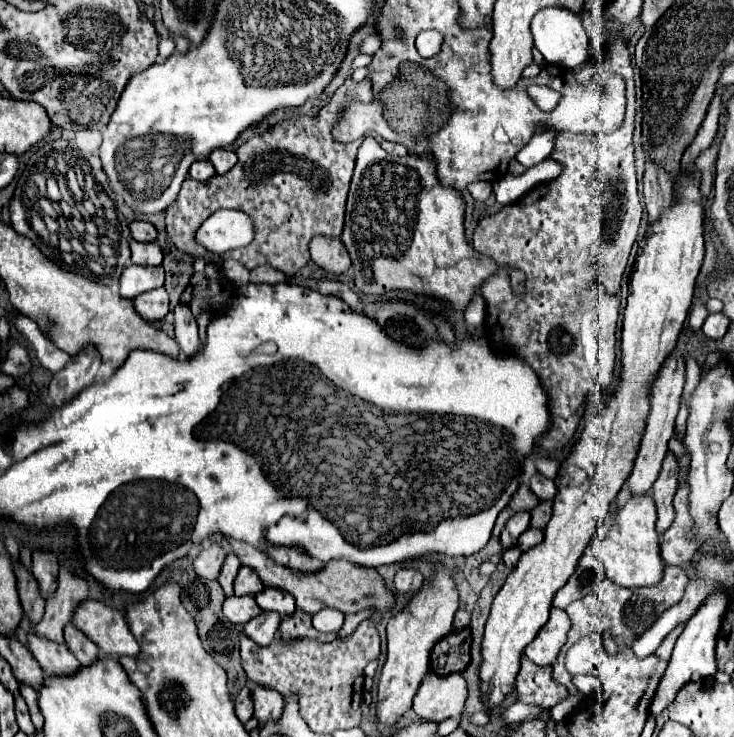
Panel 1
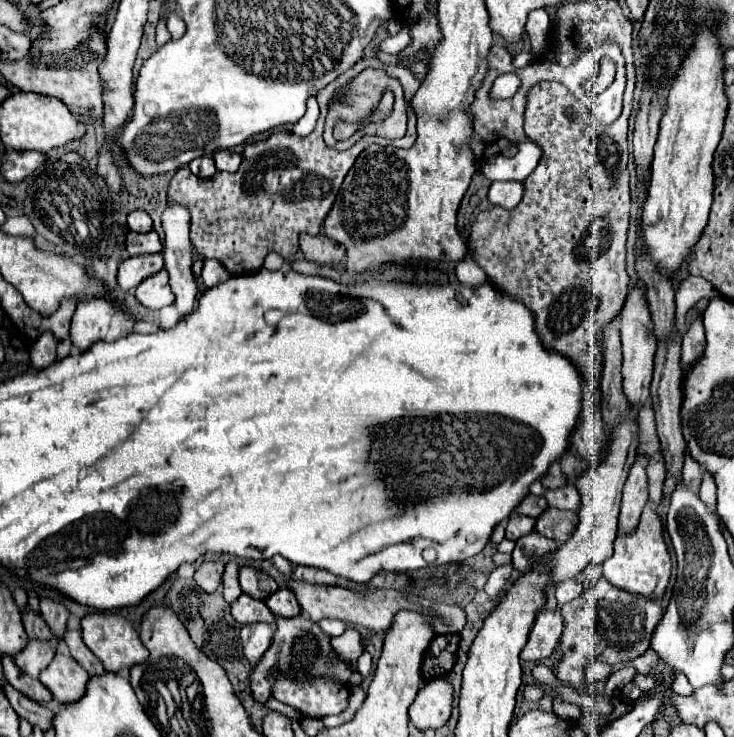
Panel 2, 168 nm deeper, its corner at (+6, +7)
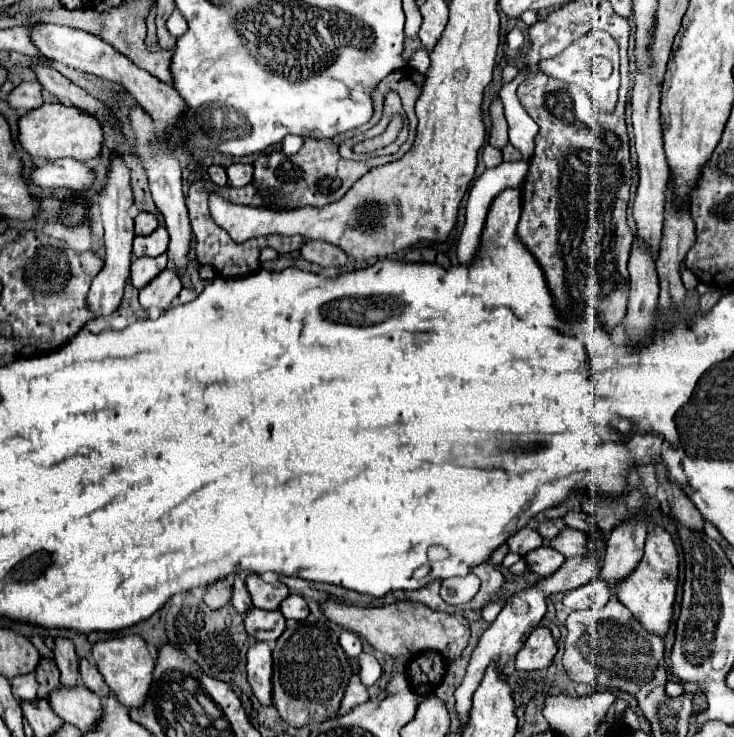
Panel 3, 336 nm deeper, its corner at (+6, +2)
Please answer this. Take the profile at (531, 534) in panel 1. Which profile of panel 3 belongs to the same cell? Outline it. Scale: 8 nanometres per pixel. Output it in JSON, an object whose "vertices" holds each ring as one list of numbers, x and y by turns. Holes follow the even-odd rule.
{"vertices":[[545,544,543,548,537,548,535,552,529,552,525,556,525,560,529,564,529,570,535,572,535,574,539,574,539,576,551,576,565,562,563,554,557,552,555,548,551,548,549,544]]}

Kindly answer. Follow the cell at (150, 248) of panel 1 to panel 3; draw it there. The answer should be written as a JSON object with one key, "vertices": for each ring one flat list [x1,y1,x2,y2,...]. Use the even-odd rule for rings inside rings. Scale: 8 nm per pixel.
{"vertices":[[159,226,149,236,135,236,133,254,135,256,159,256,165,254,169,246,169,234,163,226]]}

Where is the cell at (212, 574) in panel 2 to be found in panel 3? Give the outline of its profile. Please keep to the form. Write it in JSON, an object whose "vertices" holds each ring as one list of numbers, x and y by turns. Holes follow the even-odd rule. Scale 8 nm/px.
{"vertices":[[223,578,207,588,205,604,213,610,219,610,231,602,231,594,233,594,233,578]]}

